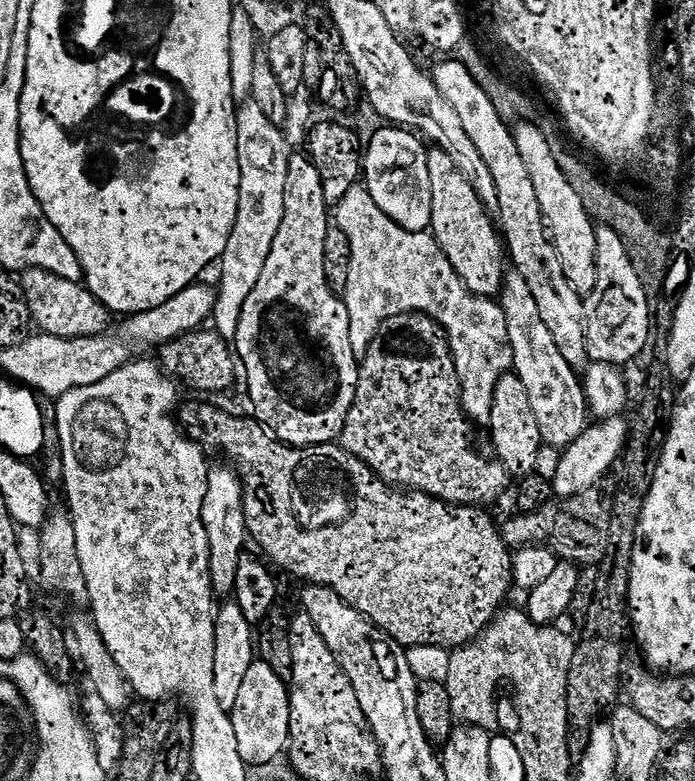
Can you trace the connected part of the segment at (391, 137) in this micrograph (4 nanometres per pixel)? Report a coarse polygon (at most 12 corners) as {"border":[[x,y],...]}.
{"border":[[380,126],[362,184],[398,226],[432,226],[428,148]]}

